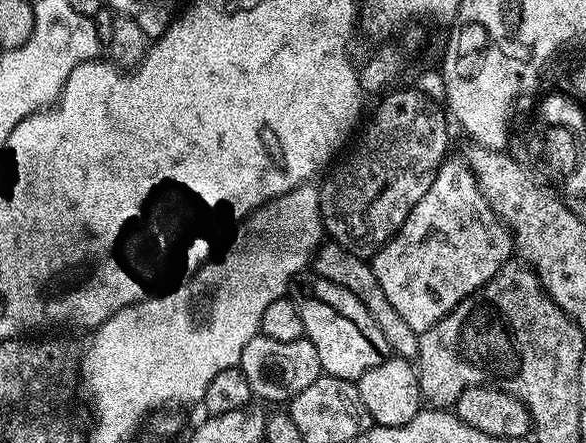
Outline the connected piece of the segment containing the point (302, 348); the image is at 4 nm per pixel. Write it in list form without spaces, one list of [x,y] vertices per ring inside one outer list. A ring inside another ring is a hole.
[[[259,333],[251,337],[247,345],[243,345],[239,366],[243,377],[247,377],[247,385],[251,385],[253,399],[266,404],[277,403],[273,405],[288,404],[323,374],[315,345],[311,345],[311,341],[304,337],[299,341],[275,341]]]

